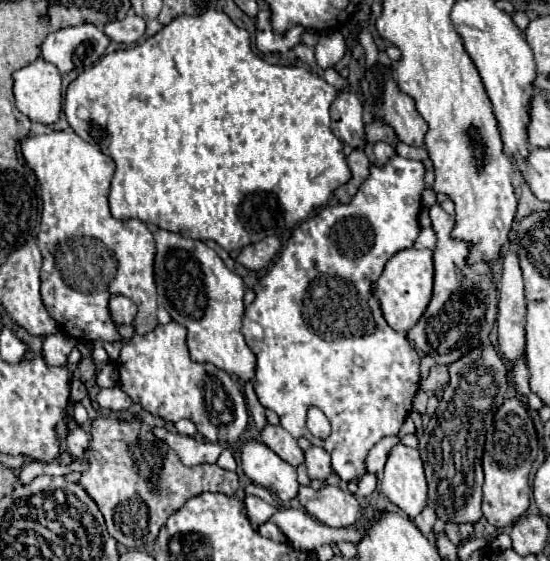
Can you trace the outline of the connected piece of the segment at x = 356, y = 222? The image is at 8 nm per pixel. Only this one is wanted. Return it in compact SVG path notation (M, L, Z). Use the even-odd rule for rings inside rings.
M393 156L389 160L387 166L377 168L371 166L371 176L363 182L363 186L359 188L359 192L353 196L353 202L349 204L335 204L335 206L325 206L323 210L319 210L319 214L311 220L305 220L301 226L297 226L285 246L285 250L279 256L279 262L273 264L273 268L269 272L265 272L265 276L259 278L259 282L255 284L255 300L253 304L245 310L245 318L243 318L243 336L247 340L247 346L253 350L253 354L257 356L257 364L255 364L255 376L253 376L253 388L257 392L259 402L273 410L279 416L281 426L293 436L305 436L311 444L321 446L329 452L331 456L331 464L333 470L339 474L339 478L343 482L349 480L357 480L365 474L365 456L367 452L385 436L395 436L401 428L401 424L405 422L405 418L411 412L411 400L419 390L419 356L415 352L415 348L409 344L407 336L401 332L395 332L383 318L381 308L373 296L373 284L377 282L377 278L381 276L387 260L403 250L403 248L411 248L417 234L419 234L419 210L421 210L421 192L423 192L423 178L425 178L425 168L421 162L413 162L413 160L405 160L399 156ZM309 406L317 406L325 412L325 416L331 422L331 434L325 440L315 440L315 436L309 434L307 426L305 426L305 416L307 416L307 408Z

